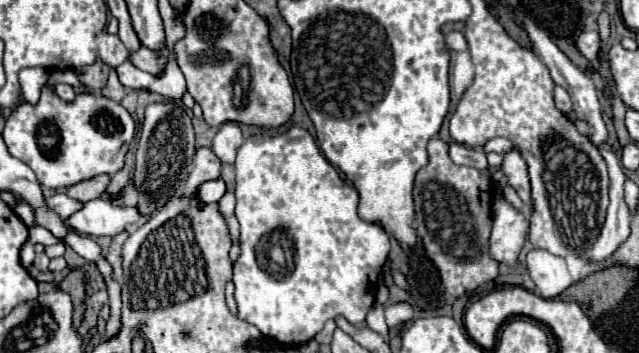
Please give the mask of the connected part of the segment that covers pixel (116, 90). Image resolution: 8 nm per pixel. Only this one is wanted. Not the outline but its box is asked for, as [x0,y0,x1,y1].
[100,69,124,101]

